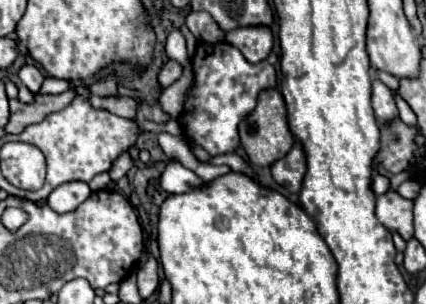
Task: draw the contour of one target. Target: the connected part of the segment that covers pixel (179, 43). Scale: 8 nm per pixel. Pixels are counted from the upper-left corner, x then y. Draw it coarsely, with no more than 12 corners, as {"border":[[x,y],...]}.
{"border":[[171,31],[165,47],[169,59],[187,65],[185,37]]}

